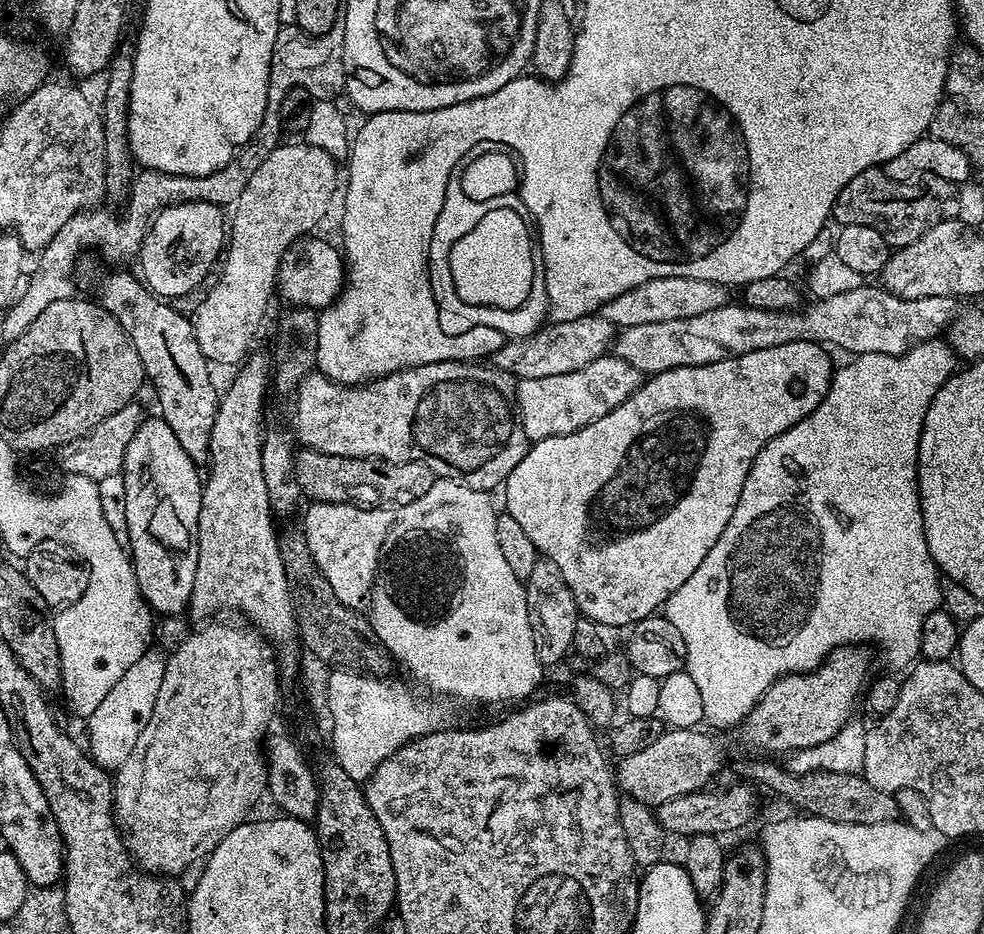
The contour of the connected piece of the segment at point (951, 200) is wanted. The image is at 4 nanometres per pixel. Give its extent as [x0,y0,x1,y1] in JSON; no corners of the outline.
[831,167,959,250]

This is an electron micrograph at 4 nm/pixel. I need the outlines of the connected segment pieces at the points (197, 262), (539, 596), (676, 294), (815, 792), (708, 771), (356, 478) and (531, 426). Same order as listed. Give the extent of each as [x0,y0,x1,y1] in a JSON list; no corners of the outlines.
[[138,200,226,298],[524,558,578,666],[602,276,730,330],[728,757,901,825],[616,728,726,805],[295,447,438,506],[516,354,642,441]]

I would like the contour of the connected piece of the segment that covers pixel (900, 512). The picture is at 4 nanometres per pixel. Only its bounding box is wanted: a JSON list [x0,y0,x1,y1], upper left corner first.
[662,338,958,729]

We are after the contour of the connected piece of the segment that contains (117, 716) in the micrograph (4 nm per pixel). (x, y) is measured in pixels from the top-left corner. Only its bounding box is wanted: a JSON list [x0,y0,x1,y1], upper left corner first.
[86,650,166,771]

